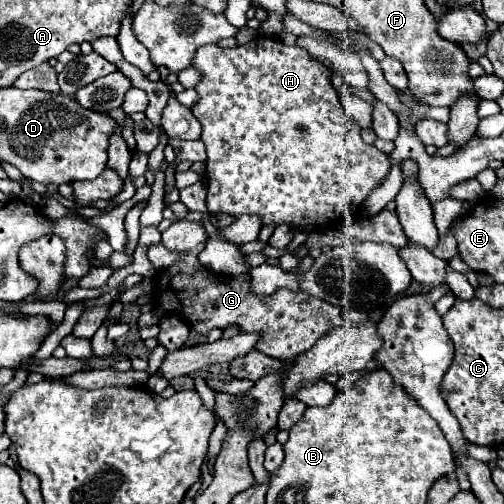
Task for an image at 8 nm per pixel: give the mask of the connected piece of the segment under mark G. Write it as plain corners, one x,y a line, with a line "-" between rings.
178,220
168,230
162,232
162,244
168,250
178,252
182,258
168,266
166,270
156,272
154,288
154,310
164,314
180,314
198,334
206,336
212,328
238,326
240,332
258,332
260,340
256,350
272,358
294,358
316,344
320,336
328,330
342,326
346,320
342,308
336,308
320,298
308,296
306,292
288,292
280,290
276,296
252,296
250,276
222,276
204,268
198,260
198,254
204,250
208,234
202,224
190,220

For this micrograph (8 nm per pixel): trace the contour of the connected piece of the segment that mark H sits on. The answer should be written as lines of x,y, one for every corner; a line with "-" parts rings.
256,36
254,40
250,40
244,46
234,46
234,48
220,48
216,44
208,44
198,48
194,62
194,68
198,68
202,72
202,82
196,86
196,92
200,94
200,102
192,108
192,114
198,118
198,122
202,124
202,136
200,140
206,144
206,210
210,214
232,214
236,218
244,216
244,214
258,214
262,218
262,224
288,224
294,228
300,226
314,226
316,230
336,230
342,226
344,218
354,220
354,216
358,214
362,202
368,198
368,194
388,176
390,172
390,162
388,156
384,152
380,152
376,146
368,146
362,142
360,138
360,126
358,122
344,110
344,106
340,104
340,98
332,86
332,72
328,72
328,68
324,68
320,62
312,60
312,56
308,56
308,52
304,52
300,46
286,46
282,40
278,38
270,38
270,36

